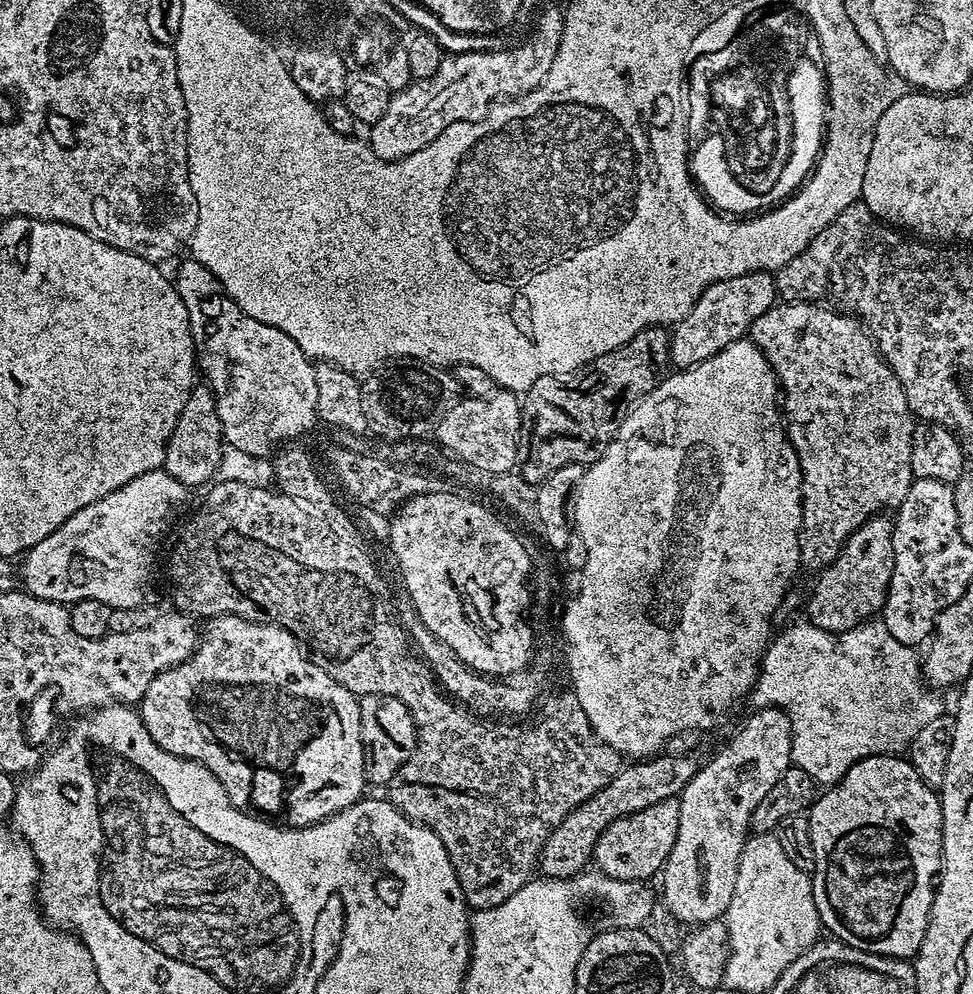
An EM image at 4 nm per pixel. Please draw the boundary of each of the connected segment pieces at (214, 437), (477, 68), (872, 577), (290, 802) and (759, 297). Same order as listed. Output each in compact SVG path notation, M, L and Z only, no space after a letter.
M207 386L193 387L168 439L163 471L178 478L178 482L182 482L185 488L195 490L199 484L207 485L215 477L224 446L224 431L218 418L216 399Z
M548 4L536 16L536 25L532 33L521 42L517 48L508 48L505 52L474 52L474 50L461 51L459 54L445 55L438 74L429 80L418 80L409 83L409 88L404 88L400 93L393 95L386 106L386 114L377 124L371 125L367 143L374 150L374 154L389 162L404 160L410 154L430 146L446 126L458 122L478 122L483 118L492 105L505 99L524 96L533 92L543 84L546 74L550 74L550 66L554 66L554 58L558 54L558 46L564 29L565 9L560 9L556 4Z
M887 515L872 516L865 524L858 526L854 534L844 544L844 548L825 568L820 569L815 577L816 585L812 588L812 597L807 597L807 619L814 626L827 632L845 632L871 620L884 607L884 599L888 597L888 583L894 574L894 538L892 537L893 521Z
M226 615L213 616L205 624L208 625L202 628L202 635L199 637L196 648L182 663L159 672L154 682L150 682L144 699L139 701L138 711L150 738L158 742L158 746L162 746L162 750L170 754L206 766L206 770L210 770L210 774L214 774L214 778L222 782L222 790L226 790L230 802L236 808L279 818L288 826L304 827L307 824L316 824L317 821L324 820L325 817L332 816L333 813L340 812L341 809L348 808L361 799L365 795L364 788L366 789L364 751L360 738L360 701L353 692L346 690L346 686L334 682L334 678L326 674L326 670L319 668L308 657L300 641L295 640L278 624L259 624L241 616Z
M747 272L710 285L694 302L690 314L671 329L668 337L668 359L676 370L693 368L706 362L726 346L749 335L754 318L762 318L777 303L776 278L770 272Z

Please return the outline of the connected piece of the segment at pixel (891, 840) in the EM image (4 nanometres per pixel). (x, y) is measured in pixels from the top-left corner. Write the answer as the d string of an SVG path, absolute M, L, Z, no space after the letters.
M885 754L860 760L838 783L821 792L806 812L814 846L810 879L821 925L835 939L863 952L915 957L928 929L934 885L942 871L942 806L937 789L922 782L903 755Z

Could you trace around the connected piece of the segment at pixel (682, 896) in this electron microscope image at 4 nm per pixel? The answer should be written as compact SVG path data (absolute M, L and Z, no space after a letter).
M757 708L744 720L744 725L713 754L701 763L700 769L690 778L690 782L680 791L680 813L678 814L678 838L669 850L662 864L664 885L658 888L664 895L664 904L676 920L687 926L708 924L721 919L727 913L730 898L734 892L736 866L744 849L744 841L750 835L752 814L758 802L766 798L770 786L792 764L792 727L788 716L780 708Z

